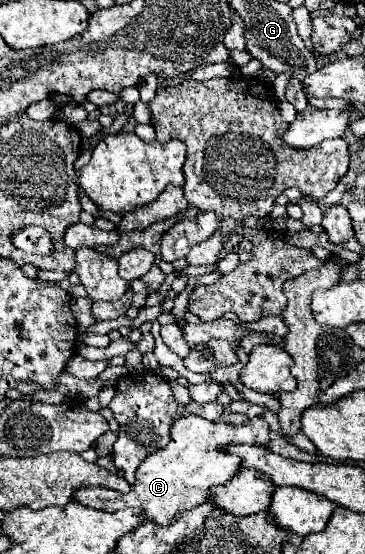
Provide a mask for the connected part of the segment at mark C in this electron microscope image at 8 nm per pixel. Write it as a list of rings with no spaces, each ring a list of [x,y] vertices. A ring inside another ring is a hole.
[[[184,416],[176,418],[170,430],[170,442],[162,450],[150,454],[136,472],[136,482],[128,494],[114,492],[110,488],[82,488],[74,494],[74,498],[90,508],[98,510],[116,510],[116,508],[140,508],[148,520],[156,524],[168,524],[174,520],[174,514],[182,510],[190,510],[198,504],[210,500],[212,488],[228,482],[240,470],[240,458],[236,454],[224,452],[230,444],[254,444],[254,446],[268,446],[270,442],[270,428],[262,416],[248,420],[246,424],[232,426],[224,420],[204,420],[200,416]]]

